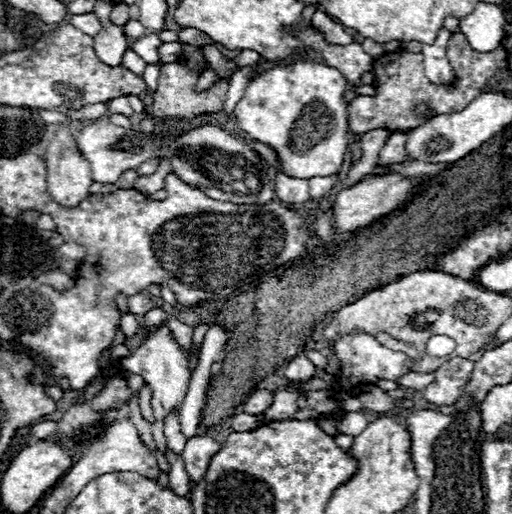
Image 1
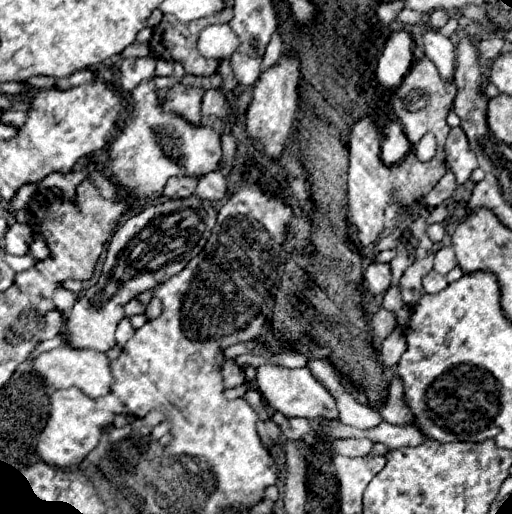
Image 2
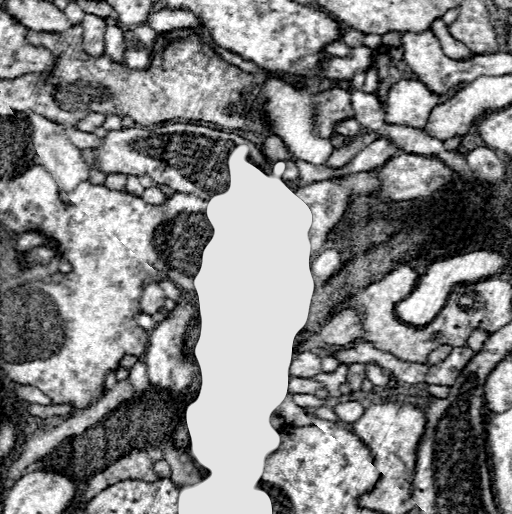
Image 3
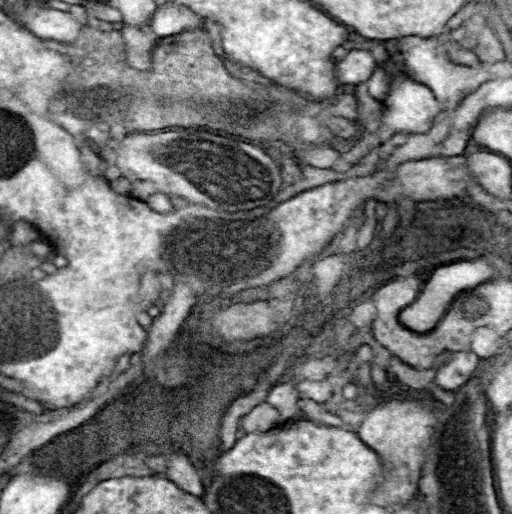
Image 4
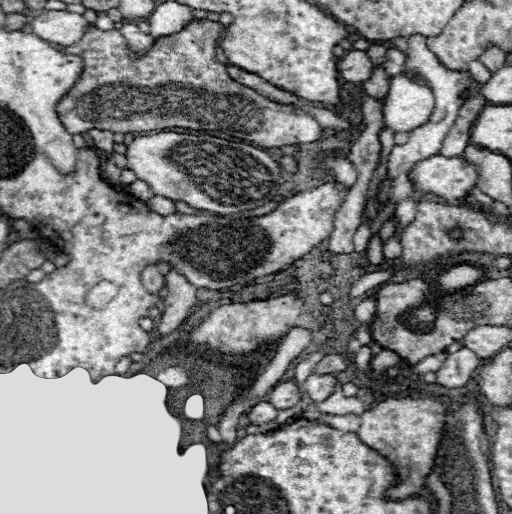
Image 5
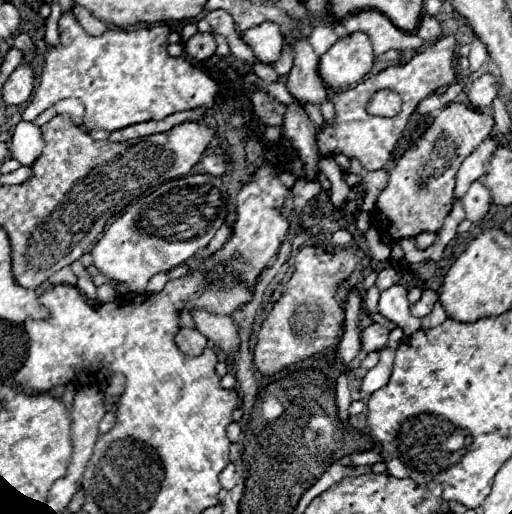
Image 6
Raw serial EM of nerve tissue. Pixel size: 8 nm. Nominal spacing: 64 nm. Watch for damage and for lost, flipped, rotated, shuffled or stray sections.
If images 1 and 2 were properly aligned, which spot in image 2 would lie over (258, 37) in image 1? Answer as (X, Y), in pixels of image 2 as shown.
(68, 142)

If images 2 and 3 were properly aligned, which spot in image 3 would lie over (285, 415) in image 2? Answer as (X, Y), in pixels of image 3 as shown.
(144, 372)

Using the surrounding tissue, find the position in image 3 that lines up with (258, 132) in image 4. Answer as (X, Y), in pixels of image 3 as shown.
(253, 127)

